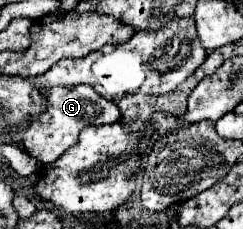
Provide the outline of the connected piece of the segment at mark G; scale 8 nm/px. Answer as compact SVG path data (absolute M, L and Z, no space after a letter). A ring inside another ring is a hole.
M76 85L76 87L54 87L46 91L48 97L48 109L34 121L30 121L26 133L24 133L24 149L30 157L38 159L42 165L56 161L66 149L70 149L84 127L88 125L104 125L114 123L120 119L116 115L116 105L112 101L106 101L100 97L92 87L88 85Z

